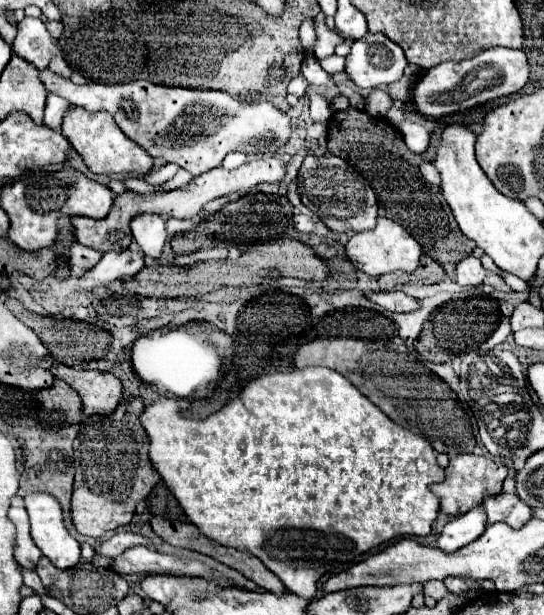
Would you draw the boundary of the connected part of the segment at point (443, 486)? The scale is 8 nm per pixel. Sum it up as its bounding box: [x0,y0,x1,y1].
[430,453,508,515]

